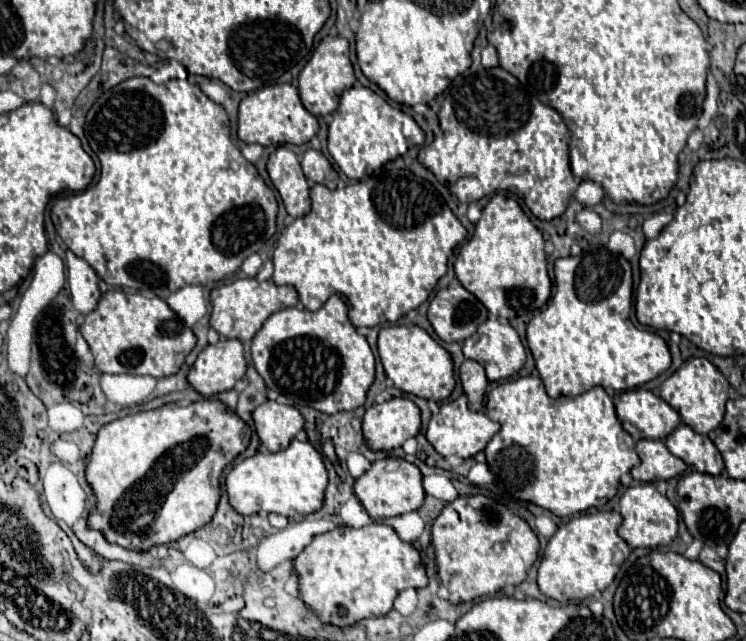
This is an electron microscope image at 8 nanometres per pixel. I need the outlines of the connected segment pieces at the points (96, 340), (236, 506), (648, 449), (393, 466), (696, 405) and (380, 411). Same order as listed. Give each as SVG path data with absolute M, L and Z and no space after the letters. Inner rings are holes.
M109 290L101 296L97 308L85 316L79 332L87 340L91 354L95 358L95 368L107 374L141 374L153 378L165 378L179 372L185 356L193 350L197 338L191 328L161 300L161 298L145 298L141 294L127 294L119 290Z
M291 440L291 444L275 454L257 452L251 458L235 464L225 476L225 488L229 504L237 514L281 514L287 518L305 518L317 512L323 504L323 492L327 486L327 470L319 452L309 442Z
M639 440L637 454L641 464L631 470L631 476L639 482L659 482L681 476L685 472L685 462L673 456L661 440Z
M387 456L383 460L373 462L371 468L361 478L355 480L353 490L373 520L383 520L383 518L393 518L393 516L413 512L423 504L425 498L419 468L397 456Z
M689 358L683 362L683 366L673 372L663 384L661 384L661 398L683 416L683 422L691 426L697 434L709 434L715 430L725 414L725 402L727 402L727 390L729 382L725 376L707 360L707 358Z
M391 398L383 404L373 404L367 408L363 416L363 438L373 452L381 450L389 452L399 448L407 438L417 436L419 428L421 428L421 414L419 408L409 398Z

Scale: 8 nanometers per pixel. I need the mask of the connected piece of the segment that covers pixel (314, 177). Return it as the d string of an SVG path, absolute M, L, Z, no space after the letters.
M307 150L303 156L301 156L301 168L303 168L303 174L307 180L311 182L317 182L317 184L323 184L327 188L335 188L337 186L337 172L333 170L331 162L317 150Z

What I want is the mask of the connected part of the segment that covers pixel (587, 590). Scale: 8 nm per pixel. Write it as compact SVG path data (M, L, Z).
M592 507L561 524L555 536L549 540L539 564L539 590L547 598L553 598L561 604L583 600L593 596L595 592L605 590L631 552L628 544L617 534L621 522L621 514Z

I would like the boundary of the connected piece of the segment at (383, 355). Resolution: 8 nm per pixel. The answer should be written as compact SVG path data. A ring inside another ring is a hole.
M385 326L379 332L379 358L385 368L387 378L393 380L393 384L407 392L415 394L425 400L445 400L453 388L455 388L455 376L453 376L453 362L449 352L437 344L423 328L419 326Z

